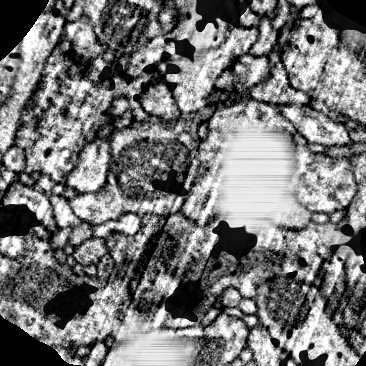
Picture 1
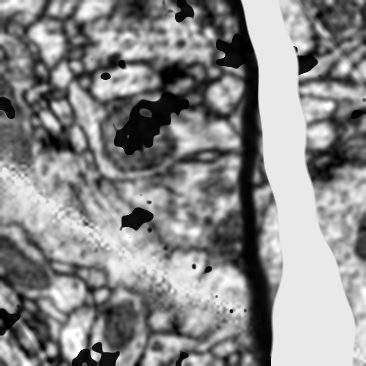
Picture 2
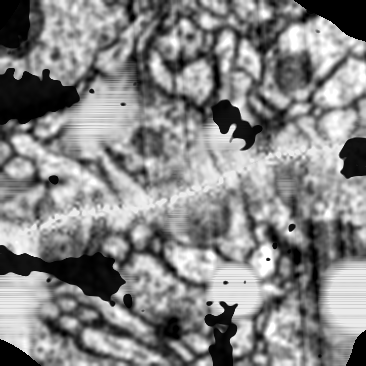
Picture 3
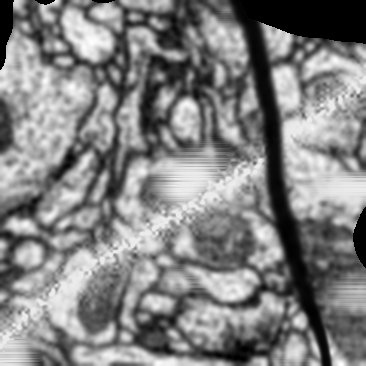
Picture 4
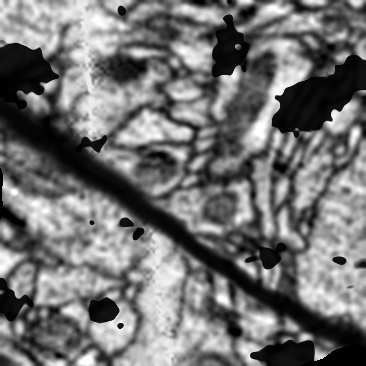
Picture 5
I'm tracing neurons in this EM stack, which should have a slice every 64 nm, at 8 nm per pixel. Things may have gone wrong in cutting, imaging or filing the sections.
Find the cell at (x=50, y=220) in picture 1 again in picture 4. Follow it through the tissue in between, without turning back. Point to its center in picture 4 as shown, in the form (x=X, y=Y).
(x=296, y=349)

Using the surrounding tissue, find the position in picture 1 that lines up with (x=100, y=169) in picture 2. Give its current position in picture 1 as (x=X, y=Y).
(x=163, y=215)

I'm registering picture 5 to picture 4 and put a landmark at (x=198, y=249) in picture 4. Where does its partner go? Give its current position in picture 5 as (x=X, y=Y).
(x=174, y=149)

